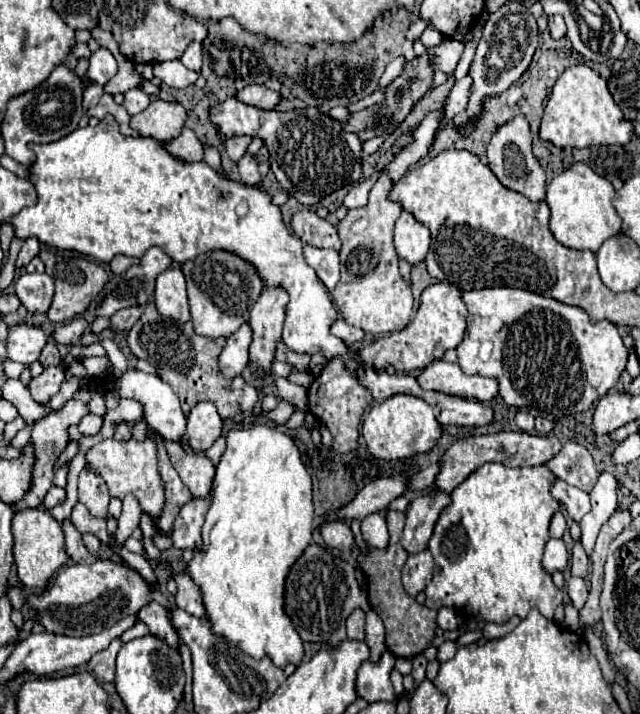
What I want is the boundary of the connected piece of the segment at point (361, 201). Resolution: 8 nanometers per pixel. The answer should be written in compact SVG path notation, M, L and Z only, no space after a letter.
M373 173L369 179L363 179L363 181L359 181L349 193L347 193L347 197L345 197L345 201L343 201L343 205L347 207L347 209L355 209L355 207L365 207L367 205L367 193L369 193L369 189L373 187L373 183L377 181L377 177L379 177L381 173Z

